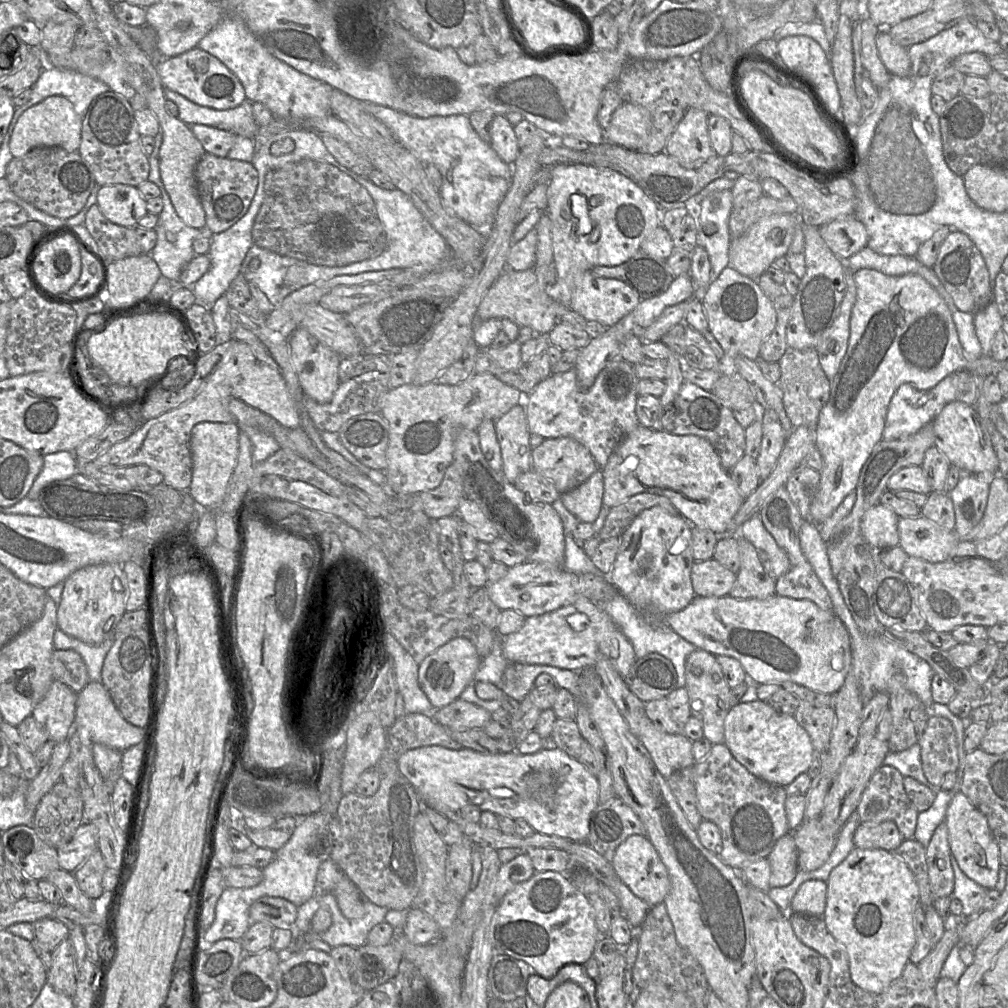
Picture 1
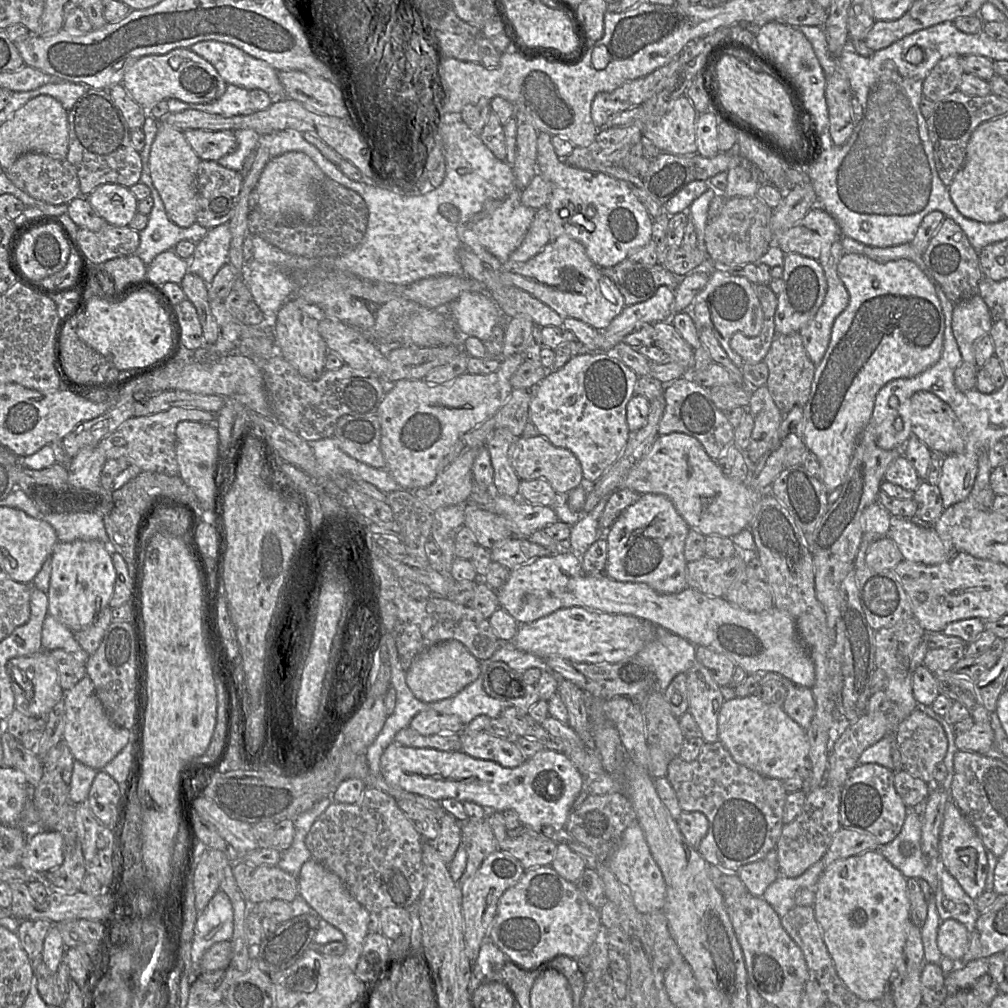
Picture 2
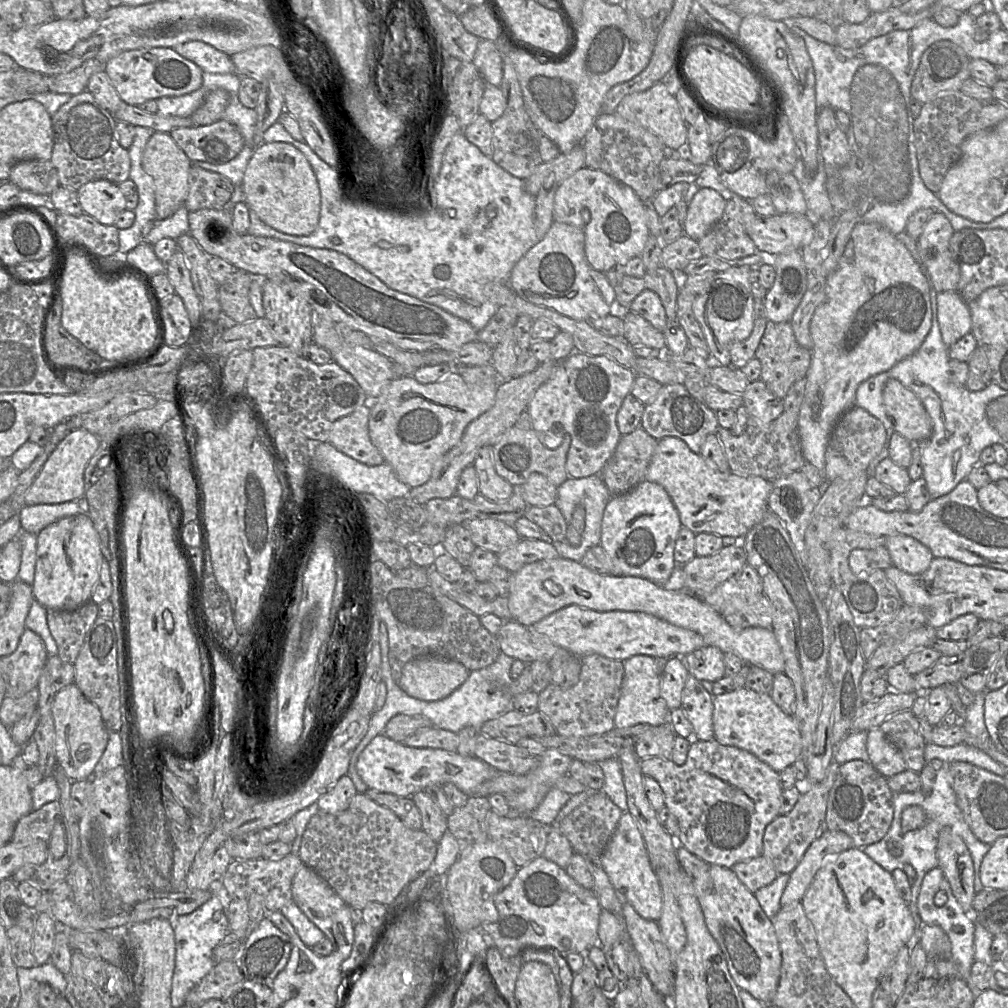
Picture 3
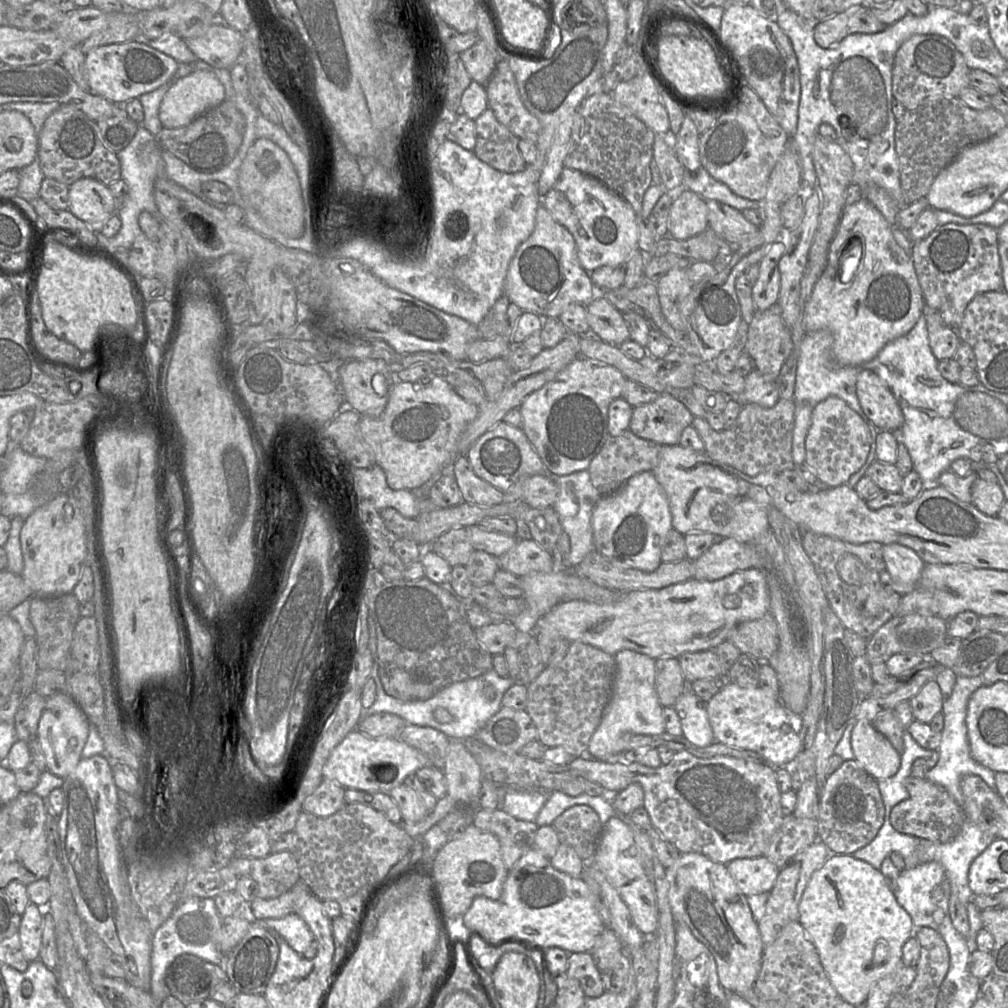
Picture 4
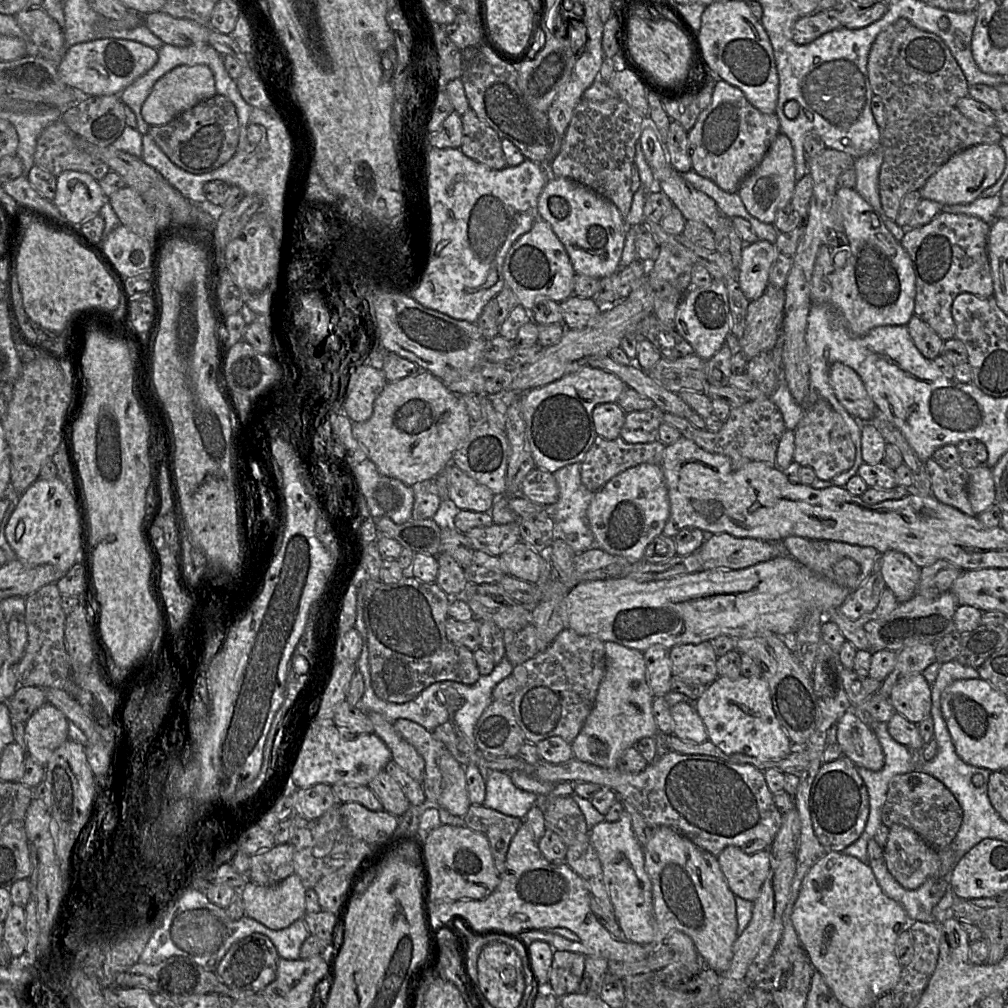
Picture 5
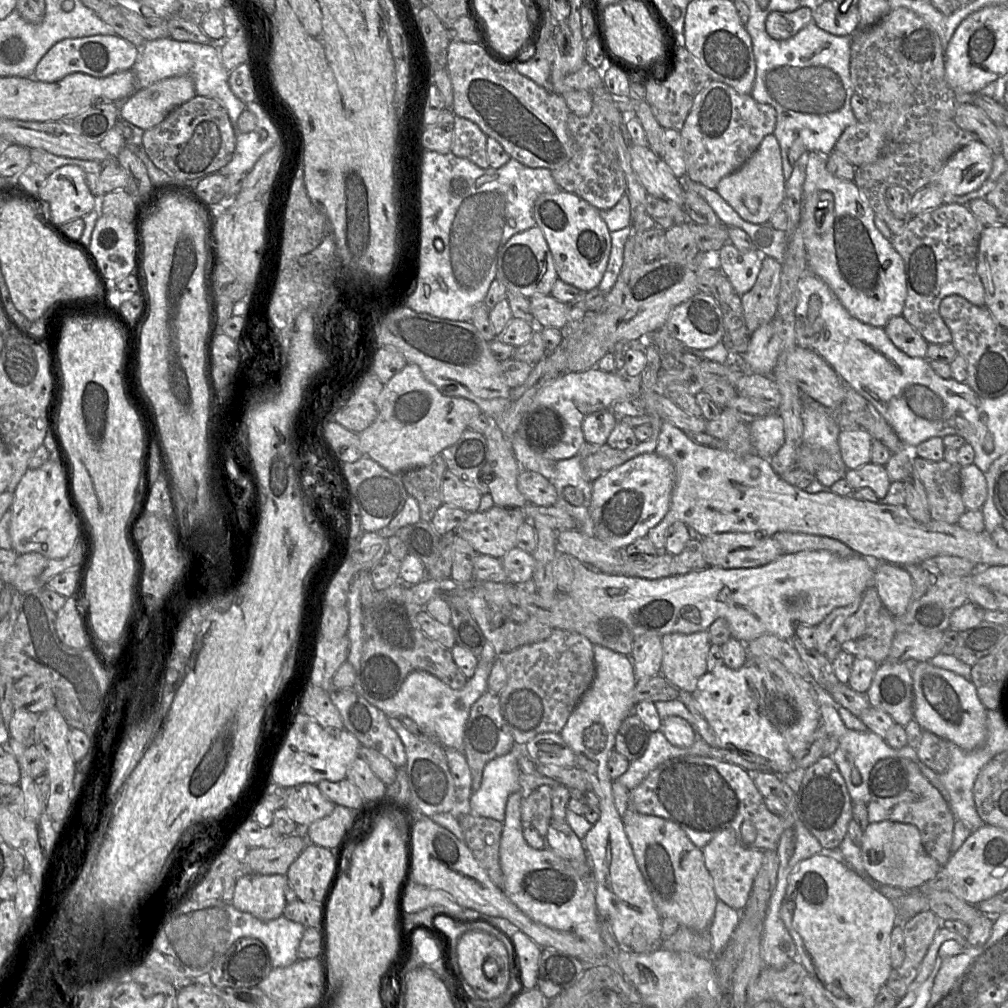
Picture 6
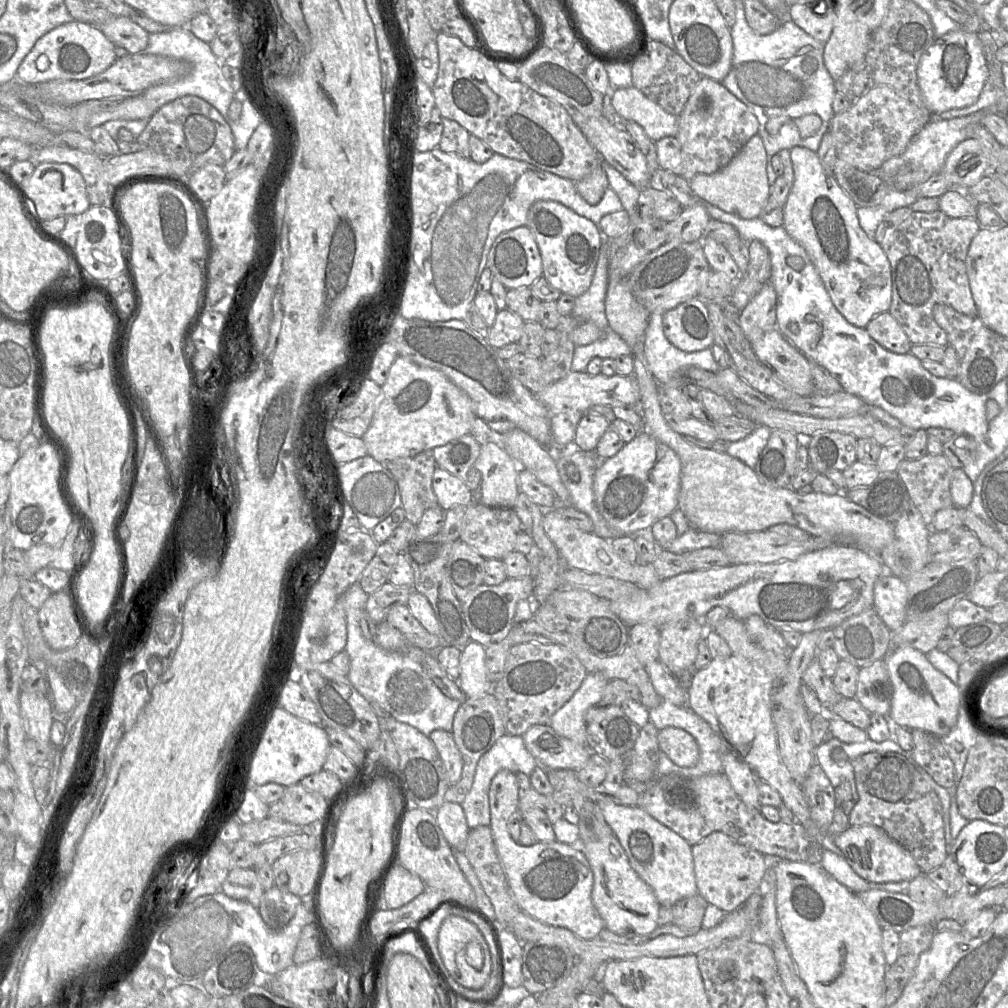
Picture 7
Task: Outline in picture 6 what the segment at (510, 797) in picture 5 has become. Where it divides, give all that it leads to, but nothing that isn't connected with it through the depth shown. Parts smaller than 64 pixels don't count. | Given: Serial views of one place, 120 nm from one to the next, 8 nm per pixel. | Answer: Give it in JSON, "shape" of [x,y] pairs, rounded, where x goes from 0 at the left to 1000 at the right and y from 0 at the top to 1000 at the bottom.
{"shape":[[[511,737],[505,747],[489,753],[481,759],[477,779],[464,795],[464,804],[467,808],[496,815],[500,814],[504,791],[511,786],[517,786],[518,783],[514,776],[516,769],[514,754],[518,749],[524,750],[521,740]]]}

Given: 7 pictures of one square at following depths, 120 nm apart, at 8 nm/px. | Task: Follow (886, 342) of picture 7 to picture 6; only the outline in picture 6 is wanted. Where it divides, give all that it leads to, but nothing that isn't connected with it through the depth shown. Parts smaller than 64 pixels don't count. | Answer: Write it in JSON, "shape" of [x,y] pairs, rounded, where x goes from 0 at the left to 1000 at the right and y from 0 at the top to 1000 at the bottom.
{"shape":[[[895,313],[884,315],[877,327],[886,341],[905,355],[919,355],[922,340]]]}

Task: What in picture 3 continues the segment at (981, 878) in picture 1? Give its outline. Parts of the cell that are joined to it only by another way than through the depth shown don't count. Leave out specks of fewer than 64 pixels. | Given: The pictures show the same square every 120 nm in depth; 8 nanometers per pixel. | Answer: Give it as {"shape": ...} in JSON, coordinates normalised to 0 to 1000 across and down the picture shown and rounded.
{"shape":[[[941,820],[935,821],[932,826],[930,850],[931,859],[940,873],[947,891],[967,916],[969,907],[964,901],[968,887],[966,856],[955,832]]]}

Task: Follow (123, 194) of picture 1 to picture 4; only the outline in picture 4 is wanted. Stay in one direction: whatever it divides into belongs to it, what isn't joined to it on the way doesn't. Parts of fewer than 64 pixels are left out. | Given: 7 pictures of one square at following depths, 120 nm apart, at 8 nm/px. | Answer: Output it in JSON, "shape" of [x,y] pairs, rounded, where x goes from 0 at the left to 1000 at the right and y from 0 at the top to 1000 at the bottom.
{"shape":[[[80,177],[68,184],[67,208],[98,230],[101,222],[115,211],[115,198],[105,183],[92,177]]]}

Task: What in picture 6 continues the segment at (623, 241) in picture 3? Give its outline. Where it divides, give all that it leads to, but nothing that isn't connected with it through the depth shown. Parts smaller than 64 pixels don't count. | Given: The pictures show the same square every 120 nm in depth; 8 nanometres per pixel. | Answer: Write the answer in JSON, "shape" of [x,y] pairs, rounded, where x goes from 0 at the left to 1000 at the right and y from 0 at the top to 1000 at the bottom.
{"shape":[[[557,188],[536,193],[530,201],[529,215],[543,239],[554,277],[579,290],[592,286],[602,266],[606,250],[606,230],[595,214],[595,208],[572,193]]]}

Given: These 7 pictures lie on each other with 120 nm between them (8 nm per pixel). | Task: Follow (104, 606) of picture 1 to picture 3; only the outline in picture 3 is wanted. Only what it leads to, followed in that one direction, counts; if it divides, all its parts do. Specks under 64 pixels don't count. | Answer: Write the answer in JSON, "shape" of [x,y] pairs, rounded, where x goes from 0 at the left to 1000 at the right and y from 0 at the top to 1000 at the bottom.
{"shape":[[[86,510],[62,514],[36,531],[36,562],[32,578],[35,595],[47,605],[75,605],[90,595],[99,571],[98,531]]]}

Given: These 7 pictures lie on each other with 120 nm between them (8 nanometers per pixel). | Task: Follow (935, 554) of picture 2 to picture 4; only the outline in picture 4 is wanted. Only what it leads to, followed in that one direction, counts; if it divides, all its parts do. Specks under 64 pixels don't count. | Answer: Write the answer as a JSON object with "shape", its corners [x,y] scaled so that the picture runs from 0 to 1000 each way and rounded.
{"shape":[[[891,539],[876,541],[875,553],[885,574],[900,580],[911,578],[919,561],[907,546]]]}

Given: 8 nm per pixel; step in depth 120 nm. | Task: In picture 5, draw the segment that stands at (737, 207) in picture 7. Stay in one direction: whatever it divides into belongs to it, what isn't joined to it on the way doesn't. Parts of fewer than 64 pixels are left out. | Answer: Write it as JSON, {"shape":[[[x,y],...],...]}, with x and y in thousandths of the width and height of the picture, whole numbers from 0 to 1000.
{"shape":[[[773,132],[754,163],[737,178],[731,192],[744,213],[754,220],[767,222],[771,209],[785,199],[790,181],[788,148],[785,139],[781,134]]]}

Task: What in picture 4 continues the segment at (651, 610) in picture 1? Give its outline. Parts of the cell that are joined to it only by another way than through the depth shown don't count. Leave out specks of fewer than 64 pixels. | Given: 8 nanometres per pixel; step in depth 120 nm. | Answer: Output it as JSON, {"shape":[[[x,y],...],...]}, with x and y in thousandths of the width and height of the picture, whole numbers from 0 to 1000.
{"shape":[[[647,467],[624,474],[608,489],[597,491],[587,509],[590,546],[606,558],[619,563],[641,567],[657,559],[656,545],[667,525],[665,500],[660,487]]]}

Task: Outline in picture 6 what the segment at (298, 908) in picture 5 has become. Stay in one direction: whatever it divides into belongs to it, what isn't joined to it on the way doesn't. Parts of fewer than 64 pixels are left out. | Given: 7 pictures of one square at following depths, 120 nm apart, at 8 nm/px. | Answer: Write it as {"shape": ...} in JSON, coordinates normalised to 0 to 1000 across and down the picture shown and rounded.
{"shape":[[[246,866],[234,872],[230,897],[260,914],[280,909],[284,897],[295,892],[284,868]]]}

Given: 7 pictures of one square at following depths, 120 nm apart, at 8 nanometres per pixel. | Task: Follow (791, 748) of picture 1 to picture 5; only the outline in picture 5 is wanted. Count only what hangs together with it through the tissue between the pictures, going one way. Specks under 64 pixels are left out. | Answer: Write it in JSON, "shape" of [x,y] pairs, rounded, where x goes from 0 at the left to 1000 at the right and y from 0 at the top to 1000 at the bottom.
{"shape":[[[713,671],[704,678],[688,700],[697,714],[702,735],[720,748],[736,747],[753,753],[774,754],[785,746],[785,735],[767,704],[760,674]]]}

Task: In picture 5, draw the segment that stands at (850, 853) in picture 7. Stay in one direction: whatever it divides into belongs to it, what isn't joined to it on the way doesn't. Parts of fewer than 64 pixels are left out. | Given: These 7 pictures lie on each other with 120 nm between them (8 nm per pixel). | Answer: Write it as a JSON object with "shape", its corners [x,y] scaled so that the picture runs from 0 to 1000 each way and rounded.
{"shape":[[[890,817],[881,822],[876,841],[878,857],[897,881],[907,883],[930,867],[933,860],[931,845],[912,827]]]}

